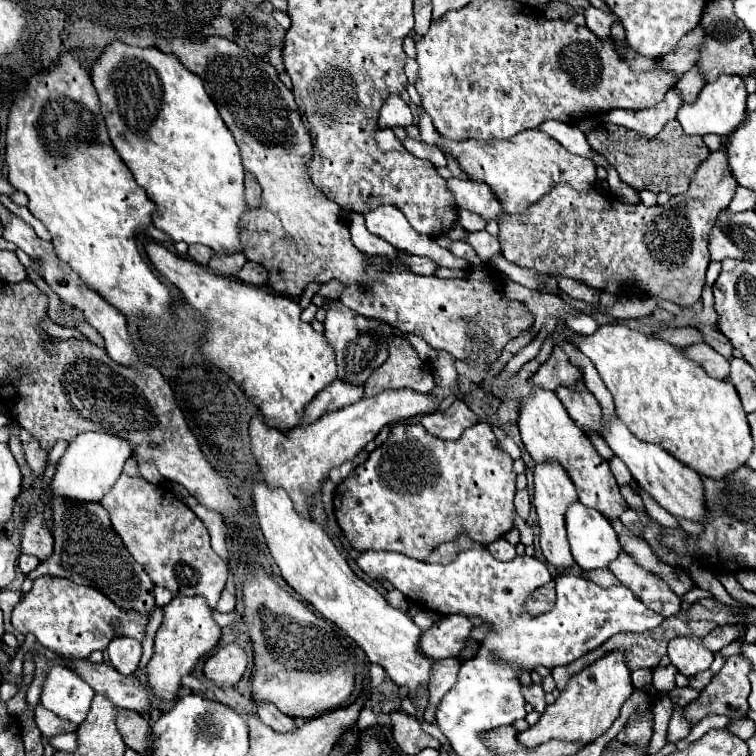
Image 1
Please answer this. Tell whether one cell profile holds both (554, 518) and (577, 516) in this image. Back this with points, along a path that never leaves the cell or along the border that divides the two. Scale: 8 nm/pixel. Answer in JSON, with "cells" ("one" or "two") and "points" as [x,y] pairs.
{"cells":"two","points":[[575,566],[575,562],[571,553],[571,548],[567,537],[565,515],[568,513],[568,508],[574,502],[578,501]]}

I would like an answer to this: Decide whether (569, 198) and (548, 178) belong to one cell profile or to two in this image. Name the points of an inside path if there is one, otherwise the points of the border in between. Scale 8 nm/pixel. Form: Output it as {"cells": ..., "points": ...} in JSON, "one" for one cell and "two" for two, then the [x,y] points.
{"cells":"two","points":[[507,214],[523,214],[532,204],[538,202],[542,196],[551,193],[558,184],[568,183],[572,188],[580,192],[589,192],[598,188]]}

